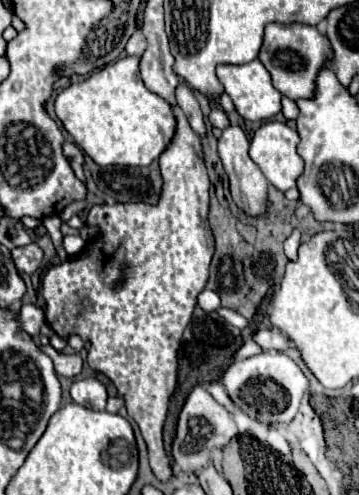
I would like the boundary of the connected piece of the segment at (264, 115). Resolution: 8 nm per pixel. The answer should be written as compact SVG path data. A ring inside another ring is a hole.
M253 60L249 64L241 64L241 66L223 64L223 66L217 68L217 78L223 84L225 92L229 94L229 98L233 100L237 112L245 120L251 120L251 122L271 120L271 118L275 118L281 112L281 92L277 88L273 88L271 74L261 64L261 60Z

